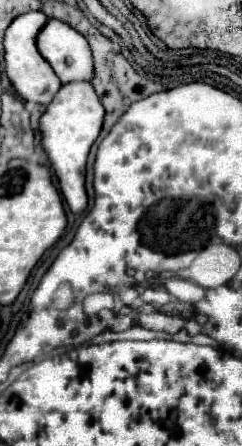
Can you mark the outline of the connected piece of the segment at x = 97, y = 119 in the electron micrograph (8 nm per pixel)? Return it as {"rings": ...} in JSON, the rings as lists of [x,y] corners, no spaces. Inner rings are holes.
{"rings":[[[72,81],[58,89],[54,101],[46,107],[44,115],[40,117],[40,131],[42,131],[42,147],[52,163],[52,169],[58,177],[60,191],[70,207],[72,213],[84,211],[88,197],[84,191],[84,173],[86,173],[86,159],[92,143],[96,141],[104,119],[104,107],[90,85],[90,81]]]}

